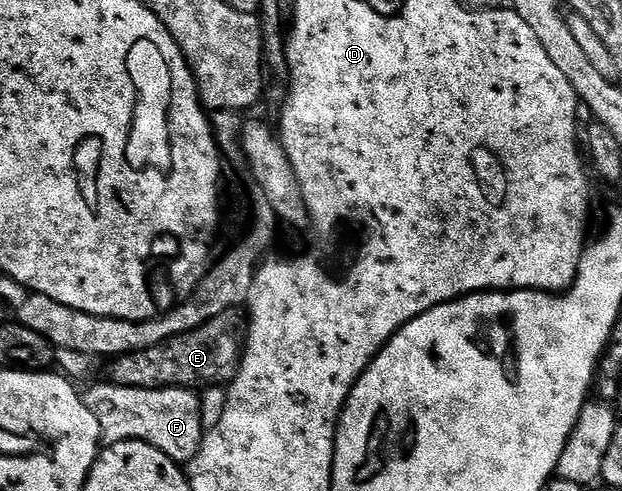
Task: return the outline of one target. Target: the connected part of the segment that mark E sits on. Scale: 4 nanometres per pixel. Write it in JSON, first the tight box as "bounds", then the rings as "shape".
{"bounds":[106,308,248,390],"shape":[[[230,308],[209,318],[197,330],[177,334],[149,350],[137,350],[110,361],[106,379],[126,388],[189,388],[202,390],[230,385],[243,358],[248,317],[239,308]]]}

